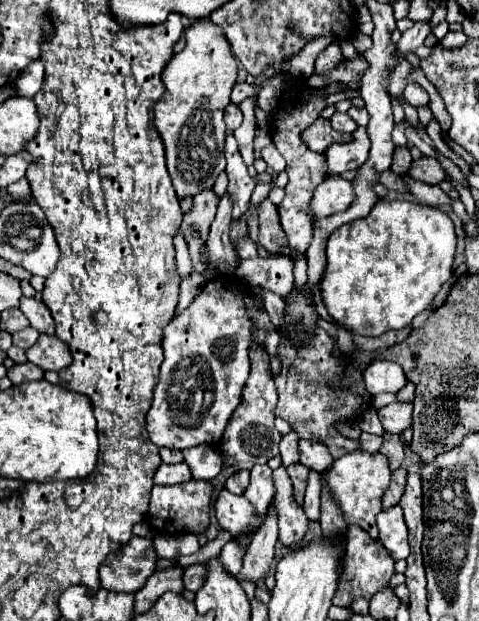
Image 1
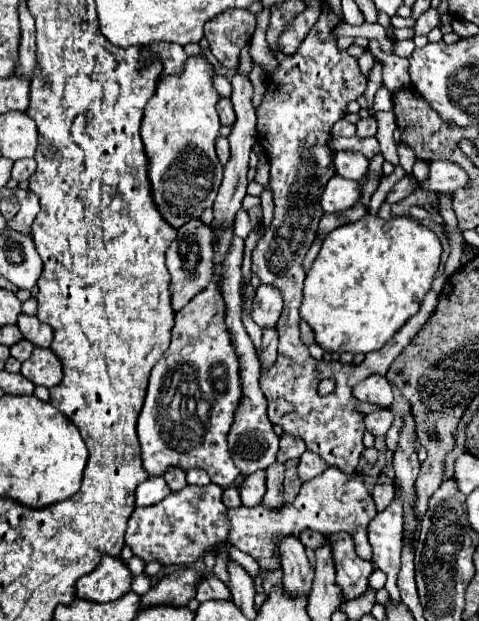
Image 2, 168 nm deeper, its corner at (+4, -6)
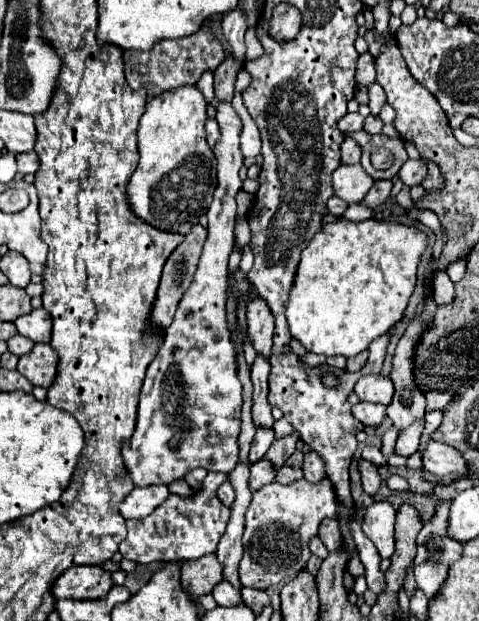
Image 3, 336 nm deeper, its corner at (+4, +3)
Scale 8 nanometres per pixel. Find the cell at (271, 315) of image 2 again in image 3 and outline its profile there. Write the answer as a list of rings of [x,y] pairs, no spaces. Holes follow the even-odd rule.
[[[254,298],[252,304],[246,310],[246,322],[248,322],[248,338],[256,350],[258,356],[270,358],[272,350],[272,334],[274,334],[274,316],[270,314],[270,308],[264,300]]]

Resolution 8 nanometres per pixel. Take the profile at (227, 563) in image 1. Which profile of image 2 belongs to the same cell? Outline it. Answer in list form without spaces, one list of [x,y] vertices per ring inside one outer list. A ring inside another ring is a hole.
[[[208,573],[202,577],[202,581],[198,581],[198,589],[196,589],[196,599],[200,603],[208,601],[208,599],[230,599],[230,591],[228,587],[218,579],[218,575]]]

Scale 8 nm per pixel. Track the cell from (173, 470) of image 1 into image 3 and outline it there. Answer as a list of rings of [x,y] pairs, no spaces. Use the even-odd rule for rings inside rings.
[[[146,486],[146,488],[134,488],[128,498],[120,504],[120,514],[124,520],[140,520],[142,516],[150,516],[162,500],[168,496],[168,486]]]

